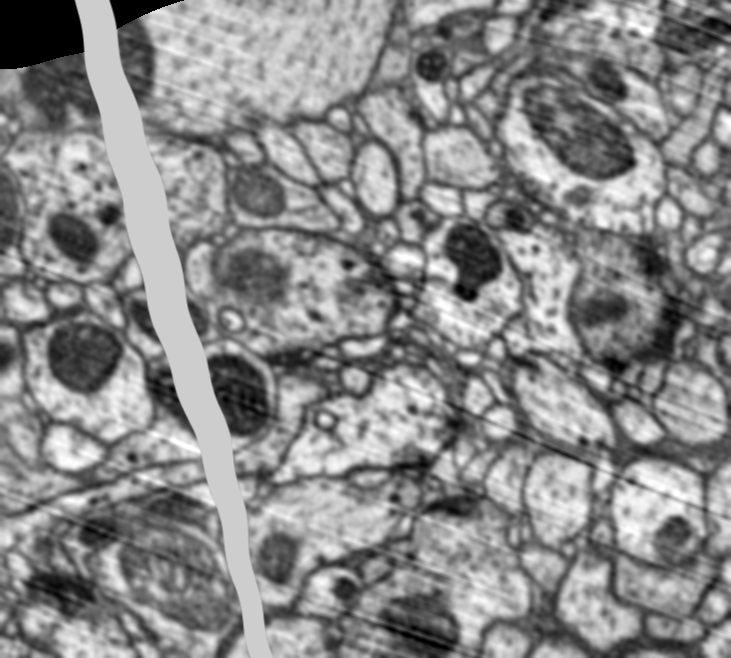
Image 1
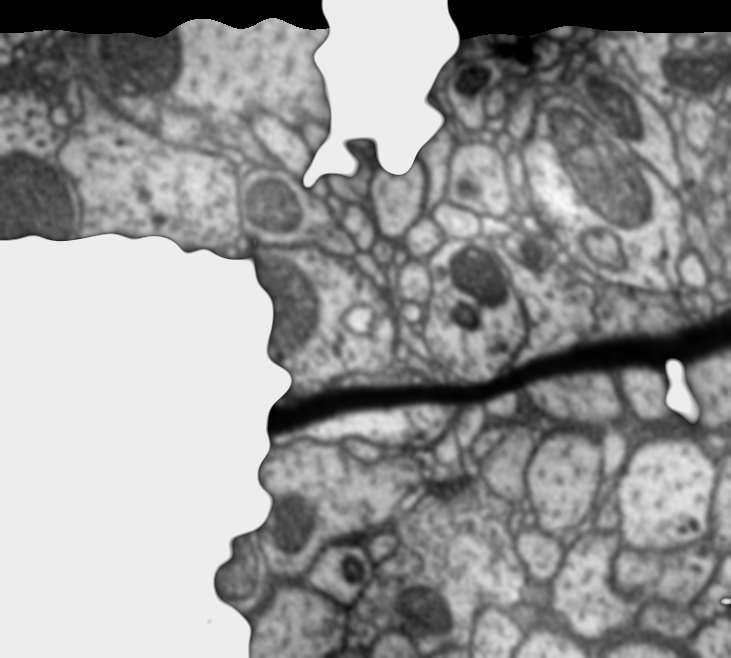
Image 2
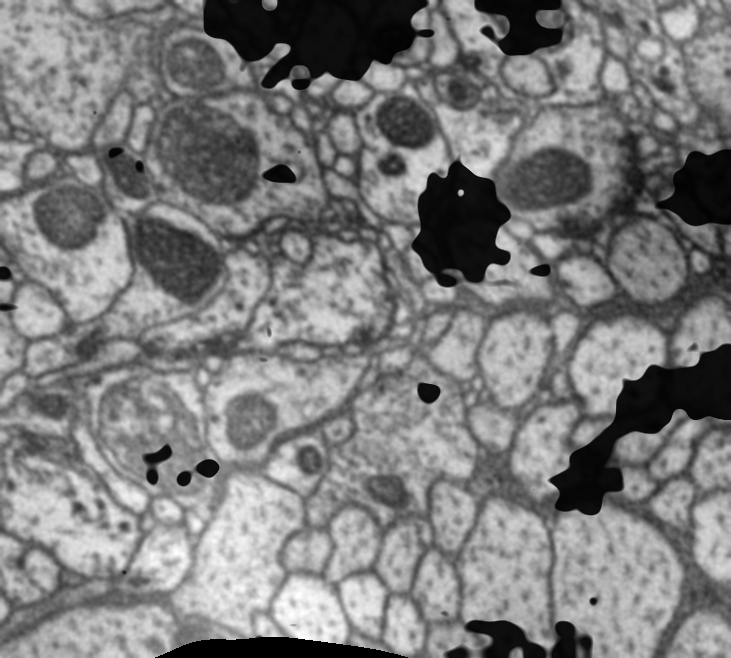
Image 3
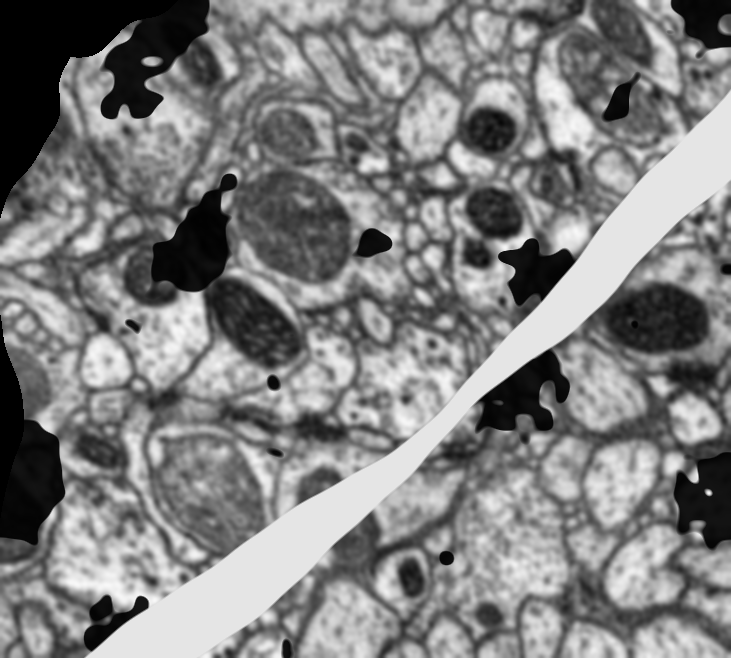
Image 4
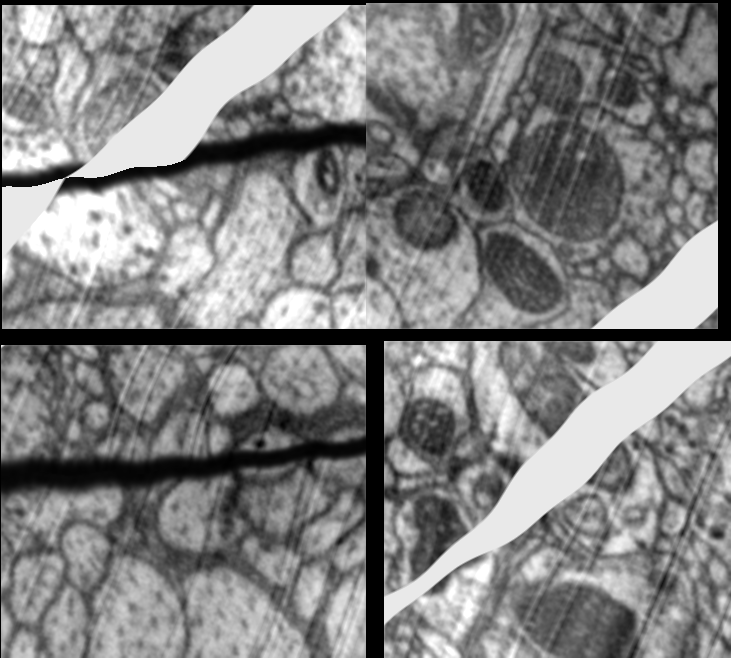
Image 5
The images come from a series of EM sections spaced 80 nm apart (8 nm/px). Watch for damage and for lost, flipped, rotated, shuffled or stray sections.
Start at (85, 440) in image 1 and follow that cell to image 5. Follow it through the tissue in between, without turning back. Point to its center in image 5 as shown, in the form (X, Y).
(41, 18)

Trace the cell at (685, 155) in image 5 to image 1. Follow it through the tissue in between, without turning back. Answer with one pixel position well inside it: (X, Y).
(404, 260)

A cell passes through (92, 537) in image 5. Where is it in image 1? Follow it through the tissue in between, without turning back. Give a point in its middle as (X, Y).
(506, 647)

